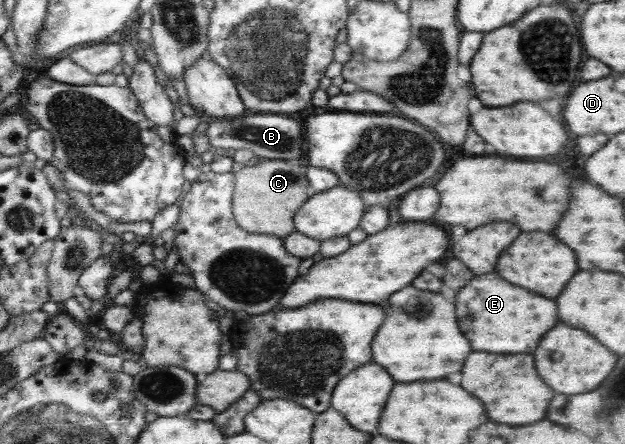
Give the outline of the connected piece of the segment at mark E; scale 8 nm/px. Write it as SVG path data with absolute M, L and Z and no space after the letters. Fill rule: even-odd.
M497 273L471 277L455 292L453 301L459 331L473 351L531 353L533 347L537 347L537 339L557 323L555 303L551 299L541 299L521 287L513 287Z

